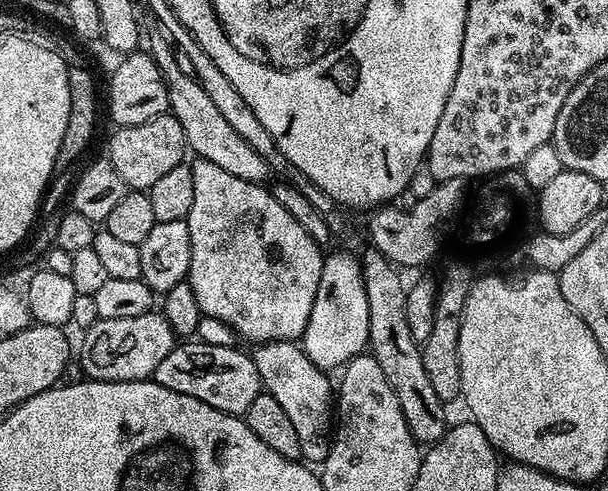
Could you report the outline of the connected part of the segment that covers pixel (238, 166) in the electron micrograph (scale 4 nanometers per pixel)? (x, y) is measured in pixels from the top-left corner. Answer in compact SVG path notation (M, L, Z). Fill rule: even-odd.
M163 34L160 35L152 35L149 39L147 36L146 47L148 43L147 50L160 67L160 73L168 87L168 111L178 121L178 125L182 125L185 144L191 150L193 147L199 158L214 161L218 169L226 169L226 173L234 173L234 177L242 177L248 183L264 181L270 171L269 164L262 157L258 157L258 153L254 153L254 149L250 149L250 145L246 145L246 141L242 141L242 137L238 137L234 129L230 129L230 121L226 121L226 117L218 113L218 108L214 101L210 101L206 89L202 89L199 79L189 74L183 66L180 68L176 64L177 52L173 44Z

